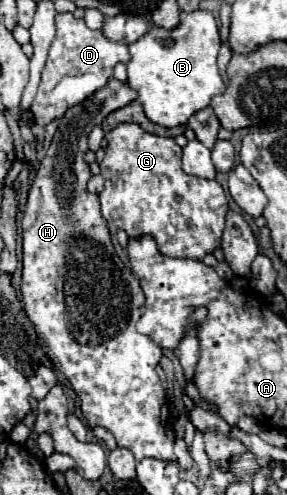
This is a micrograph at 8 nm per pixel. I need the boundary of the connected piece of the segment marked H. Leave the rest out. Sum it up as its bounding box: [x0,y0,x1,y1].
[21,78,175,462]

